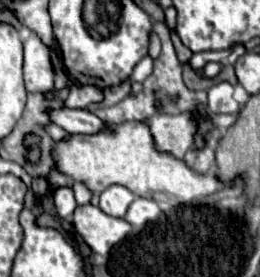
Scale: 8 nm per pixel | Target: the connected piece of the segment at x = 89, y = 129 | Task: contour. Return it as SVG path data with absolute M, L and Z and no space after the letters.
M62 107L58 111L50 111L50 117L52 117L52 123L60 125L62 129L74 135L94 135L106 129L106 123L86 109L64 109Z

